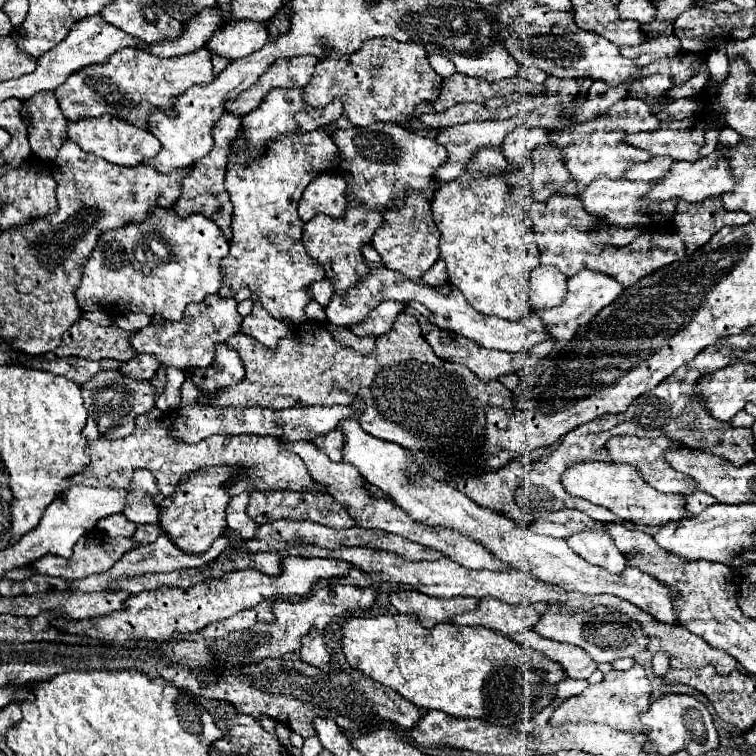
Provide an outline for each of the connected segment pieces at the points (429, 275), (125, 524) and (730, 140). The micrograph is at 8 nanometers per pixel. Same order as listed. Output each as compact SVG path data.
M442 258L436 260L436 264L430 270L426 270L422 276L422 280L428 286L442 286L442 284L446 284L448 282L448 270L446 270L444 260Z
M114 514L114 516L98 520L96 528L102 534L106 534L106 536L116 538L116 536L132 536L132 532L136 530L136 524L132 524L130 520L126 520L124 514Z
M722 128L720 130L720 138L718 138L718 148L736 148L740 144L740 136L732 130L732 128Z

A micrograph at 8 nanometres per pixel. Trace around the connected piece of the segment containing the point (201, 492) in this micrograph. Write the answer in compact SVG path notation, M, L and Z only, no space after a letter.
M204 468L204 472L192 472L180 482L180 488L160 504L160 528L168 538L186 554L204 554L212 542L224 532L224 510L230 502L228 492L222 490L224 480L236 476L234 468Z

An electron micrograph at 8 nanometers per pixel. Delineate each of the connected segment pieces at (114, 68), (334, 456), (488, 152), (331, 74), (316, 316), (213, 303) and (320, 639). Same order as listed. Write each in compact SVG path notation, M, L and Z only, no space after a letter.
M124 48L114 52L102 64L92 64L80 72L74 72L64 86L56 88L56 96L64 96L58 100L60 110L68 120L78 120L78 116L112 114L144 128L148 108L168 108L168 104L172 104L172 96L186 92L186 88L192 84L206 84L212 80L212 76L214 70L208 48L198 48L190 54L180 54L174 58L158 58L144 50Z
M334 430L334 432L328 432L324 436L316 436L314 440L310 440L316 448L320 448L332 462L340 462L342 456L340 456L340 444L344 442L344 438Z
M484 148L468 162L466 170L484 172L484 174L498 174L498 172L502 172L502 168L510 168L510 164L502 156L500 148Z
M384 38L368 40L360 52L344 56L344 60L320 60L304 92L306 102L314 108L340 98L344 104L344 116L348 116L354 126L368 126L374 122L404 124L406 118L416 114L416 106L436 100L440 82L442 76L430 66L428 54L420 44Z
M310 300L308 306L306 306L306 316L308 320L316 320L316 322L326 322L326 314L324 314L324 308L316 302L316 300Z
M218 294L206 296L200 304L188 304L182 320L170 322L166 320L164 326L146 326L136 336L132 336L130 344L136 352L154 354L160 364L174 366L174 368L206 368L212 364L214 346L226 342L232 334L238 332L242 316L236 312L234 298L220 298Z
M312 630L306 636L300 652L302 652L300 658L304 658L308 664L318 666L318 668L322 668L322 664L328 664L328 660L330 660L330 656L328 656L330 650L326 648L326 636L318 630Z

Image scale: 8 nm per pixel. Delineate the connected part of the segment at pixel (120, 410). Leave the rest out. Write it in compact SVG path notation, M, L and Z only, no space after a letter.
M120 370L98 372L96 378L90 378L88 384L82 386L84 406L88 410L88 422L84 428L86 440L96 438L124 438L134 432L136 416L152 412L156 408L156 398L160 390L154 386L152 380L136 380Z

